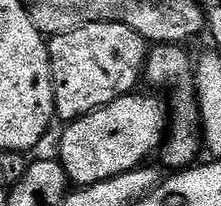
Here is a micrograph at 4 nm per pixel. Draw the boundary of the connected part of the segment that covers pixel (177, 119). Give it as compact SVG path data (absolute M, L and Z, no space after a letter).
M158 44L149 53L149 58L145 62L143 73L144 83L150 84L153 88L170 88L173 91L173 108L171 104L171 119L167 124L167 135L159 149L159 157L169 170L184 170L198 159L200 152L203 152L203 125L201 123L201 106L197 103L197 93L195 91L195 64L185 53L184 47L175 44Z

